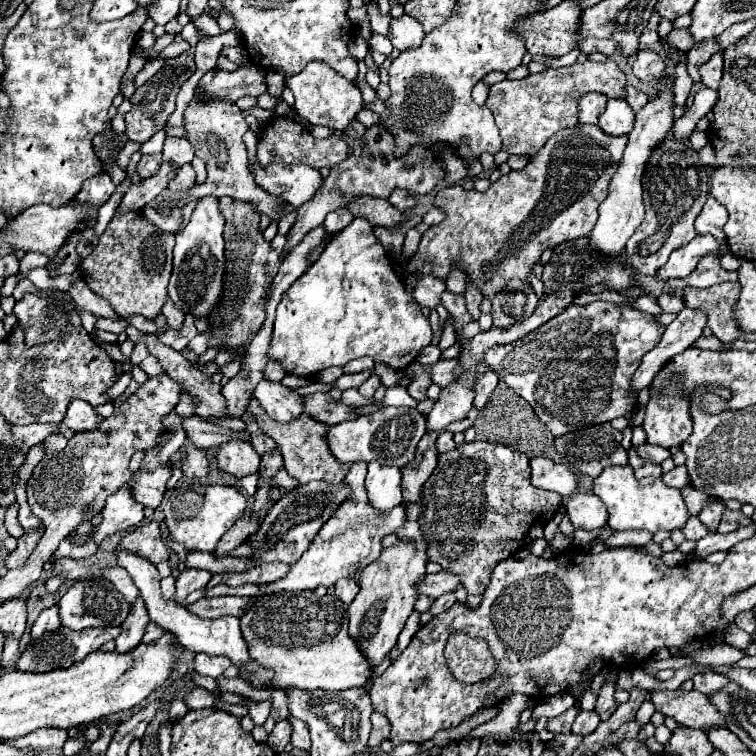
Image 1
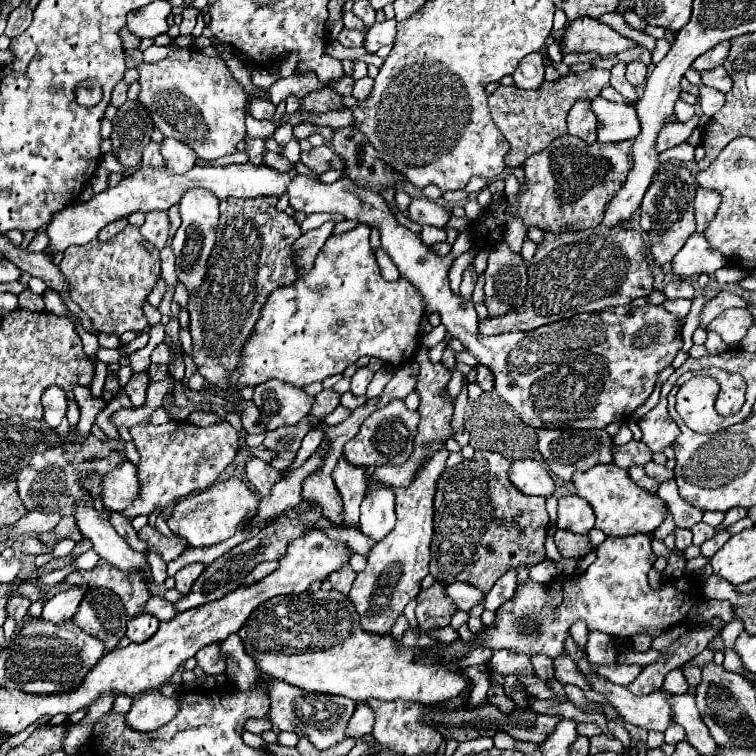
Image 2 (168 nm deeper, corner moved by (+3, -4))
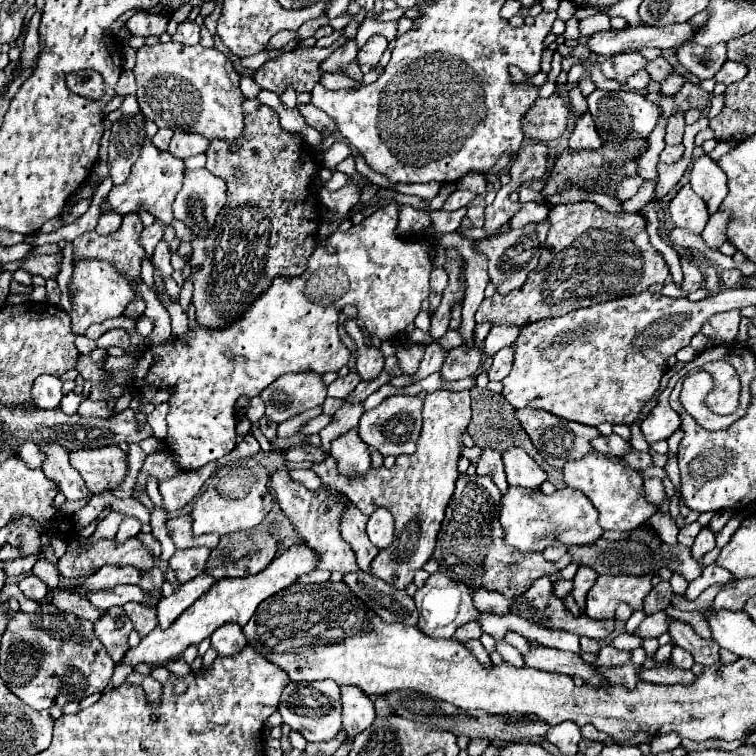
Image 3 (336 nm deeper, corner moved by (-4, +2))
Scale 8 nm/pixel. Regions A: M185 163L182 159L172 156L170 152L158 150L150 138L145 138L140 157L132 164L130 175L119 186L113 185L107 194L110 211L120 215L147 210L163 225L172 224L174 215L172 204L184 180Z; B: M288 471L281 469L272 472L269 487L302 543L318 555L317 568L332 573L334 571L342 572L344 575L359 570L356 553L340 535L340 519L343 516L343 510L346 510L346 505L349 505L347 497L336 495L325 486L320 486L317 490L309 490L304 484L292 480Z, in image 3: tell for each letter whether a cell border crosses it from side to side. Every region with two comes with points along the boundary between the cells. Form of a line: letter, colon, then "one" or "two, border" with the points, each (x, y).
A: one
B: one

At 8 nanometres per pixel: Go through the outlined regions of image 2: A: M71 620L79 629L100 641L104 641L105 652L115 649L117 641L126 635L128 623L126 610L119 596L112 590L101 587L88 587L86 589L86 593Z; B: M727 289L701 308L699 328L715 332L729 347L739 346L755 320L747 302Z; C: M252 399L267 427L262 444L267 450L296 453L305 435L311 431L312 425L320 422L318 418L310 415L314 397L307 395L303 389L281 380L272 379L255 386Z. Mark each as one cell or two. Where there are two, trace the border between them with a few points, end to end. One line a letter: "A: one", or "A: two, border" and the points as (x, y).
A: one
B: two, border (745, 305), (729, 307), (721, 311), (708, 324), (707, 329)
C: two, border (309, 415), (307, 414), (295, 423), (267, 431)

